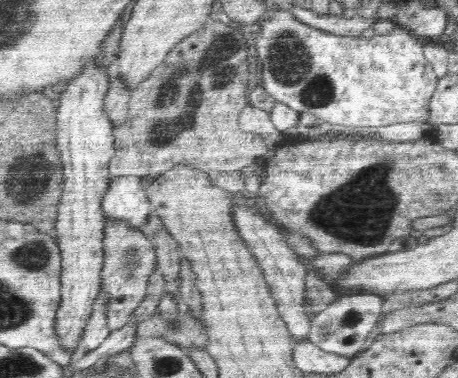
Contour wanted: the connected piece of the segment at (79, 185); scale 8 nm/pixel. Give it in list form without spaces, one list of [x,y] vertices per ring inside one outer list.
[[[85,65],[79,77],[67,82],[57,109],[57,145],[63,161],[65,187],[59,199],[56,217],[58,246],[62,257],[60,273],[61,305],[55,315],[55,336],[63,349],[82,346],[93,351],[110,335],[107,326],[109,296],[102,285],[103,238],[106,217],[102,197],[112,178],[108,163],[114,156],[113,124],[103,111],[103,99],[109,89],[109,77],[97,65]]]

